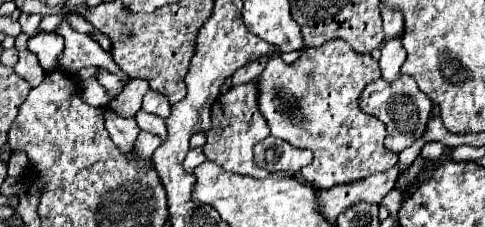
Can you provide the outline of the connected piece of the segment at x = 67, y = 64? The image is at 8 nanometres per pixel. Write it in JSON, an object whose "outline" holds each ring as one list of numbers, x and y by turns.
{"outline":[[61,21,61,25,57,25,57,33,65,39,65,51,59,57,59,65,65,73,77,73,81,67,103,67,109,73,113,73,123,85,127,83,123,79,123,71,121,67,113,61,109,51,103,51,99,47,97,41,93,41,91,37,73,31,65,21]]}

